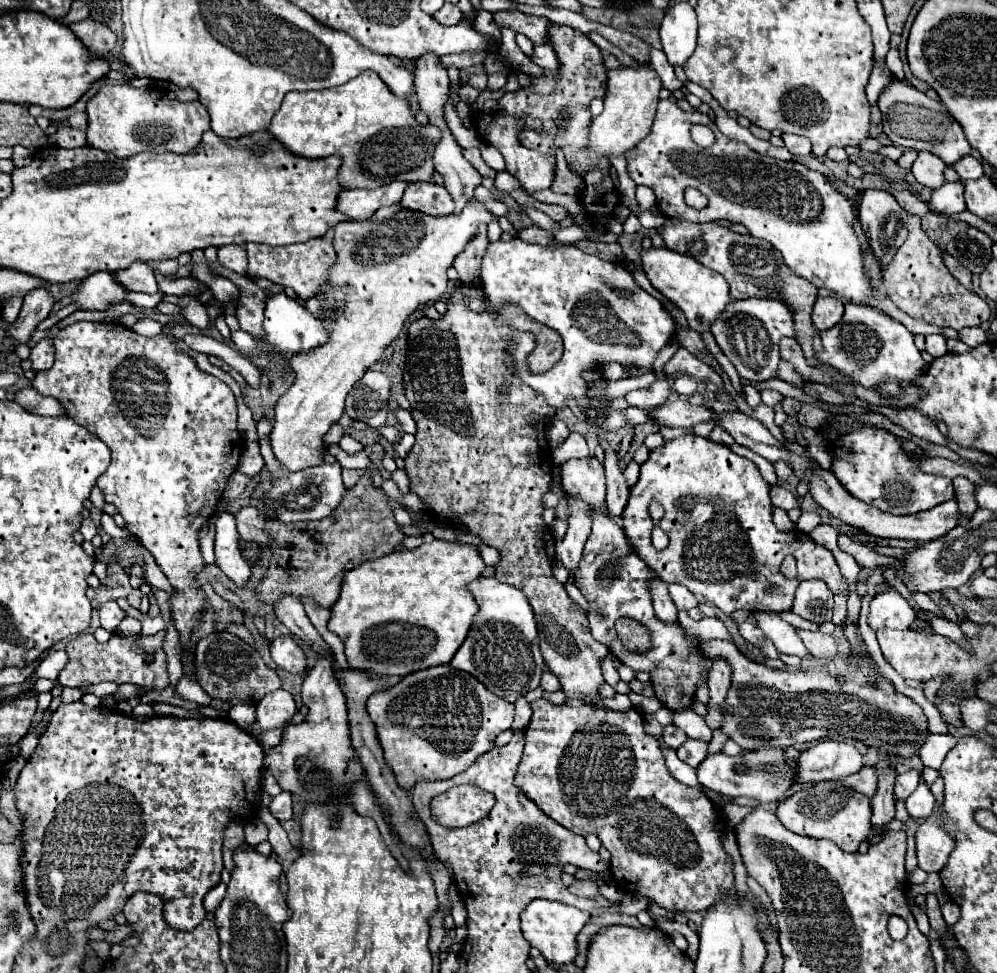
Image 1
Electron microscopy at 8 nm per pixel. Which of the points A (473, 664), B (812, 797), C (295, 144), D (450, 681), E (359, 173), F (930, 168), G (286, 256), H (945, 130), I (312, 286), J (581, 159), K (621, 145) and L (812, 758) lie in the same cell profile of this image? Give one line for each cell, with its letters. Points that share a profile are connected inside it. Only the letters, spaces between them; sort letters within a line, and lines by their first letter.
A
B
C E
D
F
G I
H
J K
L

